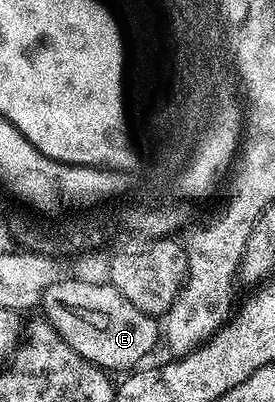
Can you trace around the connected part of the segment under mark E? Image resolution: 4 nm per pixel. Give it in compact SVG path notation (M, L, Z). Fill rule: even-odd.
M109 283L93 284L91 288L88 288L88 292L94 292L94 296L110 298L110 302L112 302L112 306L108 306L110 324L106 324L106 328L102 328L102 326L94 328L88 322L82 322L80 318L72 316L66 310L60 310L60 308L44 308L44 310L52 310L51 316L48 317L50 324L62 335L64 342L68 342L68 346L72 346L72 350L76 350L76 354L80 354L88 362L107 370L113 370L113 368L134 370L143 363L141 360L157 344L160 344L160 324L155 317L132 306L132 302L129 301L127 293L122 288L114 287L113 283Z

